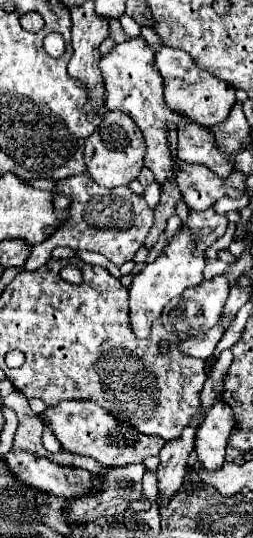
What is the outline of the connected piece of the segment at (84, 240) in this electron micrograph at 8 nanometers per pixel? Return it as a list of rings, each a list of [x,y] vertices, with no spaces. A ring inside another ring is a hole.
[[[82,173],[82,175],[56,181],[56,193],[72,199],[68,207],[68,219],[60,223],[60,227],[48,241],[34,245],[24,269],[34,271],[42,267],[50,259],[50,251],[58,245],[64,245],[76,251],[102,253],[116,267],[124,265],[126,261],[132,261],[136,251],[144,247],[144,239],[154,225],[154,211],[148,207],[144,197],[132,193],[128,187],[106,189],[96,185],[88,173]]]

